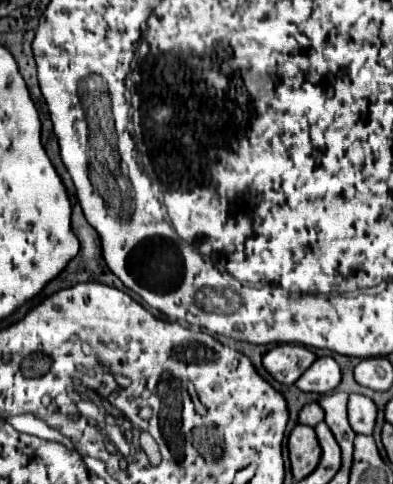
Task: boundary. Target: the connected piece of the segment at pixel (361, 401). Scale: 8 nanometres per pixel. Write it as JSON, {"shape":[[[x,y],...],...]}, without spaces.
{"shape":[[[349,394],[347,416],[349,416],[351,428],[357,434],[373,434],[373,426],[375,426],[375,418],[377,418],[377,406],[373,404],[371,398],[359,396],[359,394]]]}

